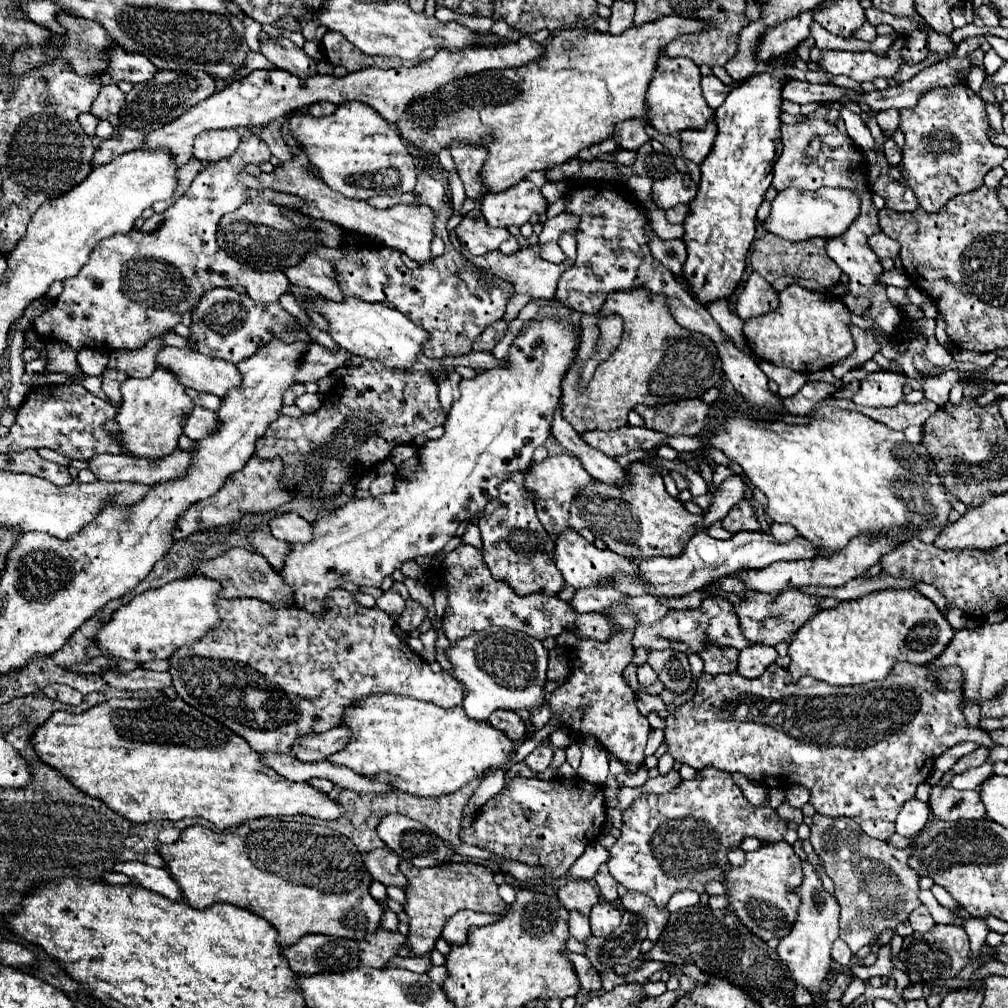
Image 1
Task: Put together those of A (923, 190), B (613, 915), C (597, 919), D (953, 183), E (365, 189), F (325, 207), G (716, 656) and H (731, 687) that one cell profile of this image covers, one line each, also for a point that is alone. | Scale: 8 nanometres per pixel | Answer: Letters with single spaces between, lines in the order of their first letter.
A D
B C
E
F
G
H

